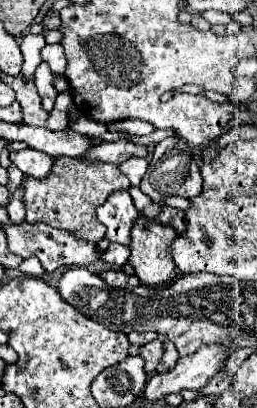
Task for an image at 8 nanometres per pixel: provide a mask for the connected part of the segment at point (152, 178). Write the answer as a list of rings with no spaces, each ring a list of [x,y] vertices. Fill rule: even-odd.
[[[177,136],[161,140],[153,150],[153,158],[149,162],[147,174],[143,176],[139,186],[141,186],[143,194],[147,194],[153,202],[165,202],[173,194],[183,196],[183,198],[197,196],[201,192],[201,174],[199,174],[197,162],[193,160],[189,144],[181,142],[181,138],[177,138]]]

